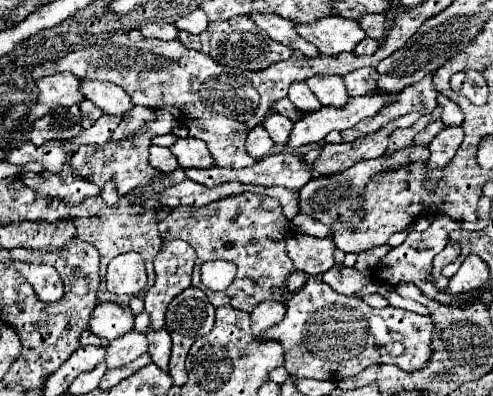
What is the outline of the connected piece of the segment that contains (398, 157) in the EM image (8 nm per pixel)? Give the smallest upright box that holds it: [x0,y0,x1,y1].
[299,145,429,229]

